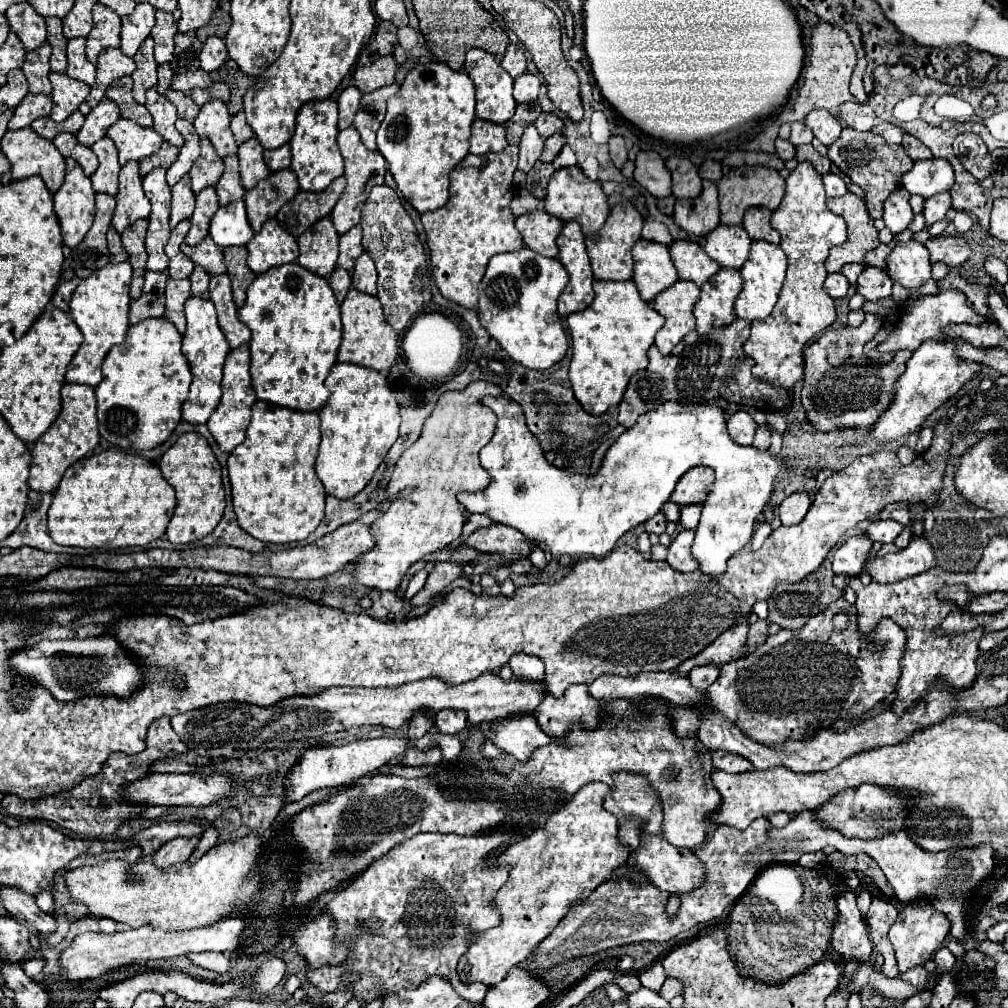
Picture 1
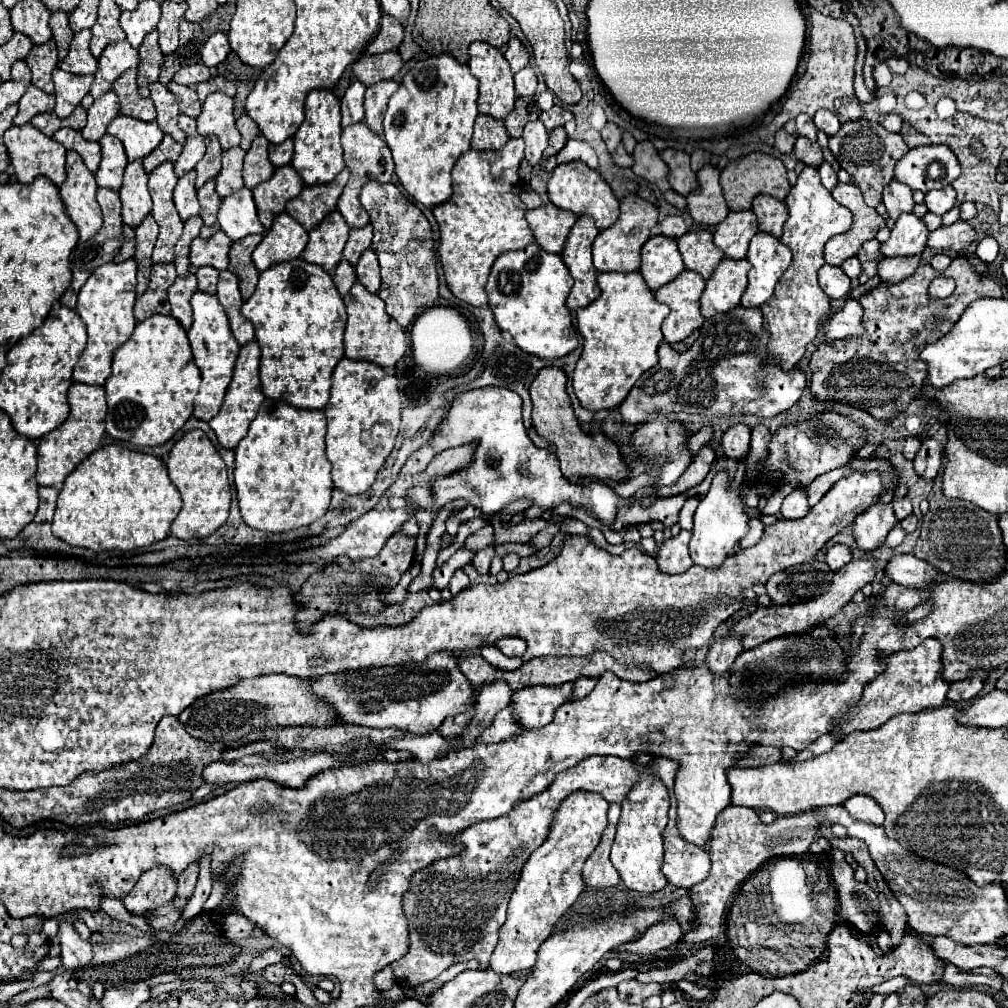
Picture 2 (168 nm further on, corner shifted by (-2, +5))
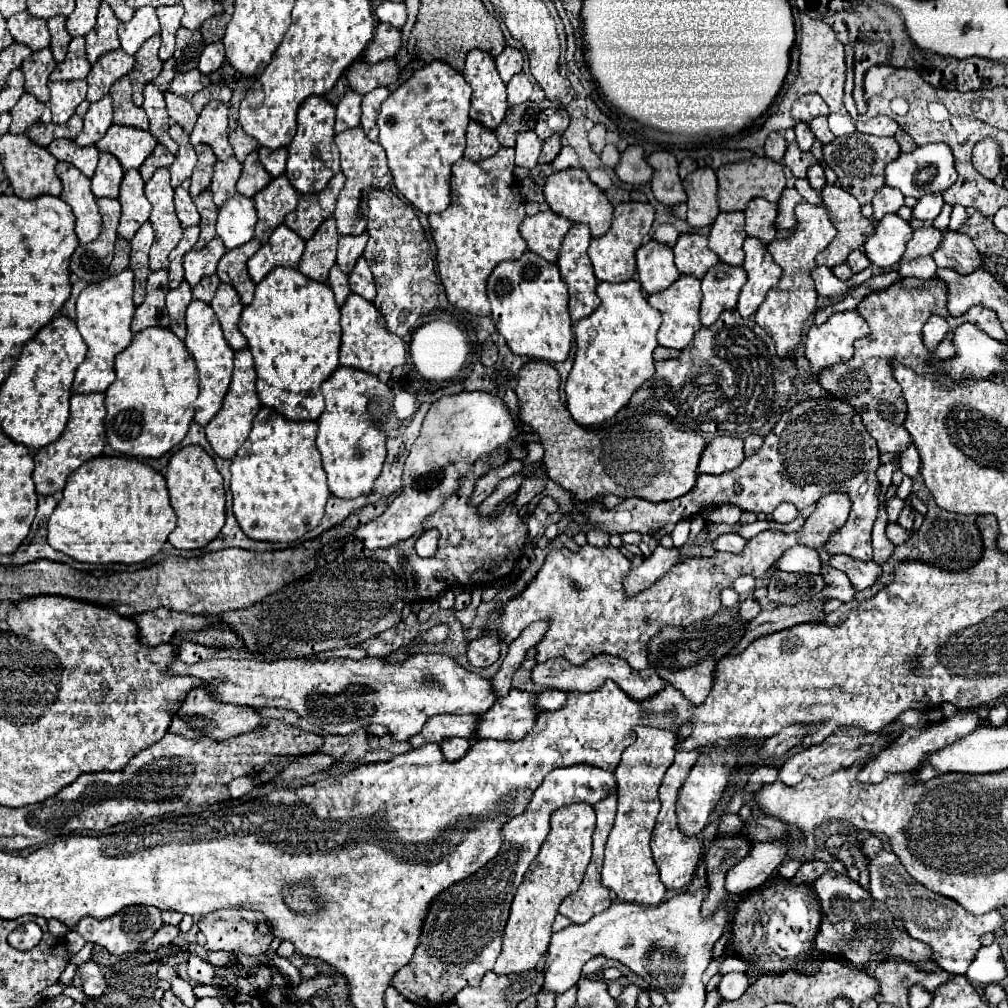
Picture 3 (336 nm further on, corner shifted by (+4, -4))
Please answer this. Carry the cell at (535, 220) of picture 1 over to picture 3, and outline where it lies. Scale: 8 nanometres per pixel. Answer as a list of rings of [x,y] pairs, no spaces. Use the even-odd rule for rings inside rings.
[[[545,210],[545,212],[537,212],[535,216],[527,216],[521,222],[519,232],[525,238],[531,252],[539,254],[549,262],[557,262],[561,242],[571,226],[573,222],[565,220],[563,216],[551,210]]]

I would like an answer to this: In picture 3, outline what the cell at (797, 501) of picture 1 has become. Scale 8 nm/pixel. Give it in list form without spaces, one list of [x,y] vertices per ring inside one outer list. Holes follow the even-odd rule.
[[[781,504],[773,512],[773,520],[779,522],[779,524],[789,524],[789,522],[793,522],[797,518],[797,514],[799,512],[797,512],[797,508],[793,504]]]

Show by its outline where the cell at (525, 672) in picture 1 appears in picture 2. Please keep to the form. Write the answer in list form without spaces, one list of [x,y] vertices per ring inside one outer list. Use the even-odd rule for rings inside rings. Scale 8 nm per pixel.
[[[503,637],[503,641],[497,641],[495,647],[507,657],[521,657],[527,649],[527,643],[519,637]]]

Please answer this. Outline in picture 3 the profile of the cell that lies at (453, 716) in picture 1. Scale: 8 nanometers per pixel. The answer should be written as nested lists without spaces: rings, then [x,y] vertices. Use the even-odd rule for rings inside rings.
[[[445,738],[439,744],[445,760],[457,760],[469,750],[469,740],[465,738]]]

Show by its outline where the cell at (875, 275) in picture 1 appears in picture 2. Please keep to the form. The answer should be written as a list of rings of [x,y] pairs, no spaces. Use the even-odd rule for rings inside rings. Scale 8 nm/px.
[[[895,257],[895,259],[881,259],[879,263],[879,277],[881,281],[903,281],[905,277],[913,275],[915,269],[919,267],[921,257]]]

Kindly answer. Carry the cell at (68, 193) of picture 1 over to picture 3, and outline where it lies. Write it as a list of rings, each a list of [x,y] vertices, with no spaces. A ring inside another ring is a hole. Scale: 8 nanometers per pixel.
[[[67,162],[57,164],[57,176],[63,182],[61,200],[67,202],[75,214],[75,232],[79,242],[93,242],[101,234],[101,214],[91,192],[91,180]]]

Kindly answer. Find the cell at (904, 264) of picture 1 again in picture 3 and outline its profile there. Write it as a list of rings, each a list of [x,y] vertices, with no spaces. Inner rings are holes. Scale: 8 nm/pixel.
[[[889,214],[877,224],[875,234],[867,238],[865,256],[883,270],[889,270],[897,266],[911,238],[913,228],[909,226],[909,222],[905,222],[897,214]]]

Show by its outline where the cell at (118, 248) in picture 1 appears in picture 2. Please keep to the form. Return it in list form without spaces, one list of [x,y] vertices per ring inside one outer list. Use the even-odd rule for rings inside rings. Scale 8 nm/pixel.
[[[123,227],[123,233],[125,233],[125,239],[123,239],[123,245],[121,245],[121,249],[119,249],[119,253],[115,255],[115,263],[121,263],[121,261],[125,261],[125,259],[131,259],[133,257],[133,253],[135,253],[135,231],[131,229],[131,227]]]

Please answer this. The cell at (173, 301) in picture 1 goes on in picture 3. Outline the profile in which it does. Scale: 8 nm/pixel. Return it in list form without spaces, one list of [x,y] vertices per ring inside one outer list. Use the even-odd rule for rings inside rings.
[[[183,280],[179,288],[167,292],[167,312],[171,318],[169,328],[175,332],[177,338],[185,340],[185,308],[193,300],[191,296],[191,286]]]

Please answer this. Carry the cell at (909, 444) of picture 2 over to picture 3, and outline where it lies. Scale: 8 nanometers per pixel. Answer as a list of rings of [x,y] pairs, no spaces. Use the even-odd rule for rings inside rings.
[[[911,444],[907,450],[901,452],[899,456],[899,462],[901,462],[901,472],[905,476],[915,476],[919,472],[919,466],[921,466],[921,460],[919,460],[919,454],[917,454],[917,448]]]

